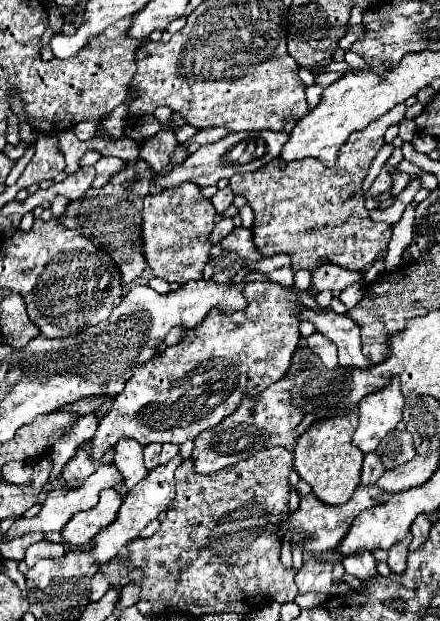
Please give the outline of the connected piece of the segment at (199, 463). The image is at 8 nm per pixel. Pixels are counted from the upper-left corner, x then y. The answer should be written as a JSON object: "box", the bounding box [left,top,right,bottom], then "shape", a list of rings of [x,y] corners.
{"box":[192,376,304,474],"shape":[[[284,376],[278,380],[278,384],[272,384],[270,388],[266,388],[258,400],[244,396],[236,412],[232,412],[218,426],[200,432],[200,436],[194,440],[196,446],[192,452],[196,472],[200,474],[218,472],[240,460],[248,460],[248,456],[254,456],[256,452],[272,446],[282,446],[292,452],[298,438],[296,426],[304,418],[302,408],[294,408],[292,404],[294,400],[292,390],[294,390],[294,382],[288,376]]]}

